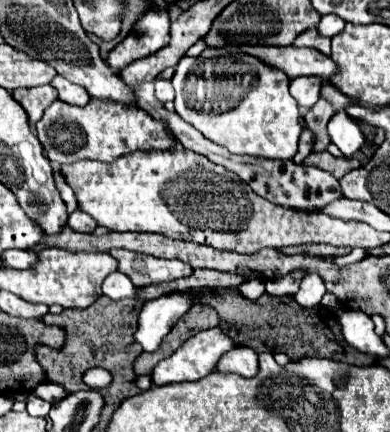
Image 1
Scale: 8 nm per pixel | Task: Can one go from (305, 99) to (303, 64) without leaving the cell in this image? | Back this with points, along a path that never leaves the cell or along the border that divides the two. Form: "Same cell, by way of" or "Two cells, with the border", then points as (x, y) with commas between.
Two cells, with the border (291, 80), (301, 76), (316, 76), (321, 77), (323, 80)

